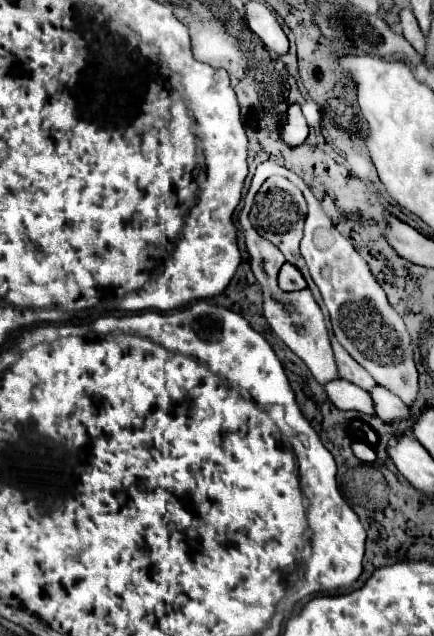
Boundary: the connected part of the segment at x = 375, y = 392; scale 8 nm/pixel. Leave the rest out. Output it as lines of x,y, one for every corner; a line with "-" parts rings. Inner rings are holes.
376,384
372,390
370,390
370,396
374,400
374,410
376,414
384,420
384,422
398,422
398,420
404,420
408,414
408,406
396,396
392,394
388,388

